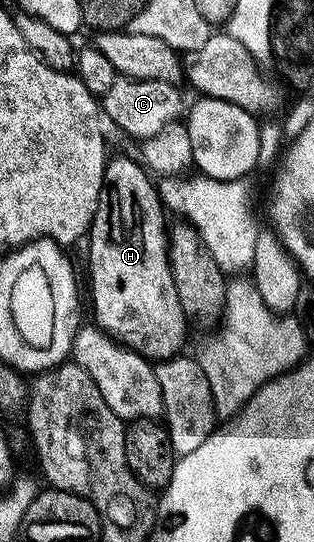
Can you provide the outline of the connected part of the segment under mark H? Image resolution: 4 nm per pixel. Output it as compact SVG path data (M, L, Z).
M117 155L105 164L105 187L101 190L101 200L97 206L97 212L93 223L89 227L87 244L89 243L89 291L93 294L93 315L96 326L100 327L110 339L116 339L123 347L139 353L150 361L162 361L176 356L181 346L185 343L185 322L187 316L181 307L179 297L175 293L175 281L171 277L169 268L169 241L167 238L167 222L165 223L166 208L161 202L161 192L156 182L152 183L150 172L136 158L128 159L125 155Z

